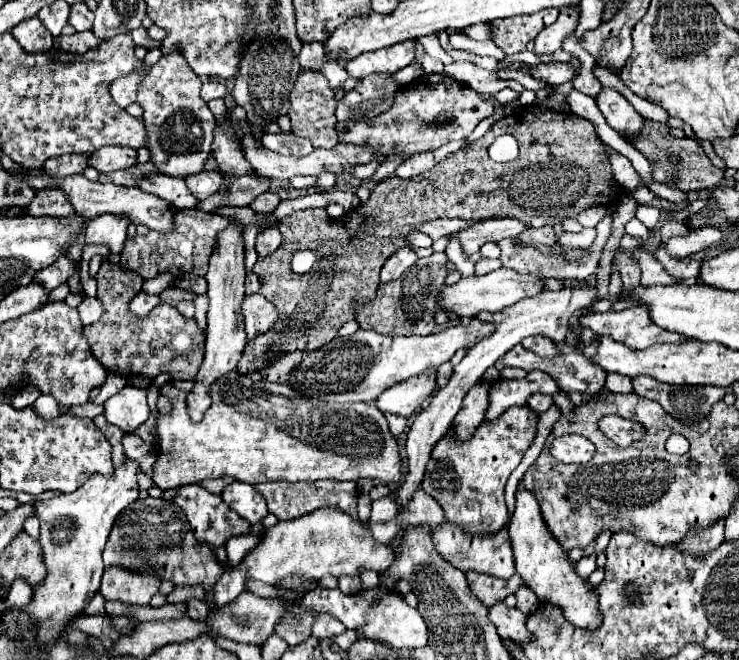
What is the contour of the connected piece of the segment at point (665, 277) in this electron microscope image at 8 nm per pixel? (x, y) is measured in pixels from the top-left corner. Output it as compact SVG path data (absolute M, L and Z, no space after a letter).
M641 246L637 250L637 260L639 260L639 266L643 270L643 278L641 278L641 284L675 284L681 282L677 278L673 278L671 274L667 274L667 270L655 260L655 256L651 254L651 250L645 246Z

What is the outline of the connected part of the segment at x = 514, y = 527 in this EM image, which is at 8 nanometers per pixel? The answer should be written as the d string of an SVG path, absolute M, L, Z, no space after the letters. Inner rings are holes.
M521 484L517 488L517 506L509 524L509 536L513 544L515 570L523 578L523 582L537 594L537 598L545 604L557 606L565 620L575 628L597 630L603 622L603 614L599 612L597 588L591 586L585 578L575 572L575 562L569 560L567 552L549 536L545 522L541 520L541 512L537 510L537 500L529 496L529 492L521 492Z

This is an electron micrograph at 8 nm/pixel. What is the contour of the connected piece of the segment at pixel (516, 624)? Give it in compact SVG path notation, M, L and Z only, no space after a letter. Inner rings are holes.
M495 604L493 608L489 608L489 618L497 626L497 632L501 638L511 638L513 642L533 640L533 634L525 626L527 616L517 608L513 610L513 608L507 608L505 604Z

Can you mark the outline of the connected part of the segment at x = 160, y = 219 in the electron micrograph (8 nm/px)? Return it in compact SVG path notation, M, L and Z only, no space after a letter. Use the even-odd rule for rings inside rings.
M37 174L37 176L29 176L27 182L31 188L35 190L43 190L43 188L65 188L69 202L73 204L75 212L81 212L81 216L87 216L89 220L101 214L115 214L115 216L125 216L129 218L133 224L143 224L149 230L157 230L157 232L173 232L175 230L175 222L173 216L175 212L171 210L171 204L159 196L153 194L145 194L137 188L129 188L129 186L117 186L117 184L101 184L101 182L91 182L87 178L83 178L81 174L77 176L69 176L65 180L49 180L49 176L45 174Z

